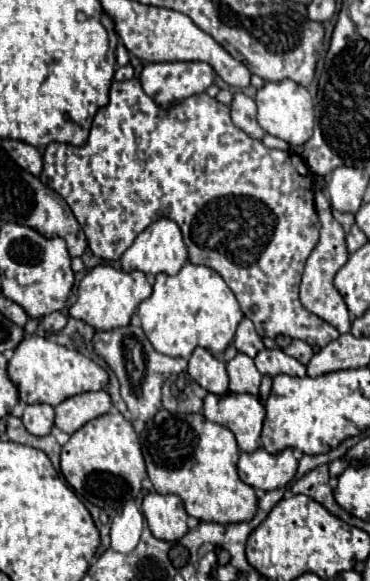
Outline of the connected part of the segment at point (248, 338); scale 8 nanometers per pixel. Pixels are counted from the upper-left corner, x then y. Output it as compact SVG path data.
M244 317L238 325L236 335L234 335L234 345L238 351L246 353L248 357L256 357L256 353L264 349L264 343L262 343L260 335L256 333L256 329L248 317Z

